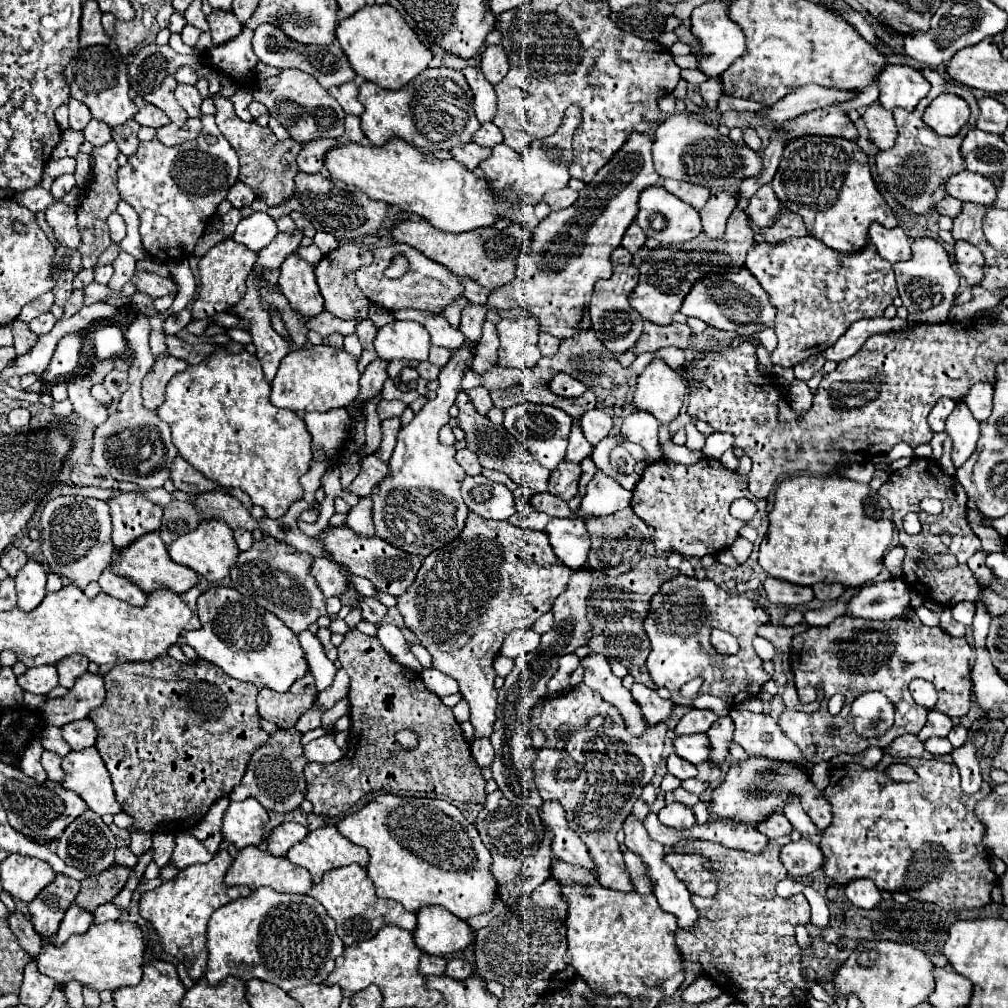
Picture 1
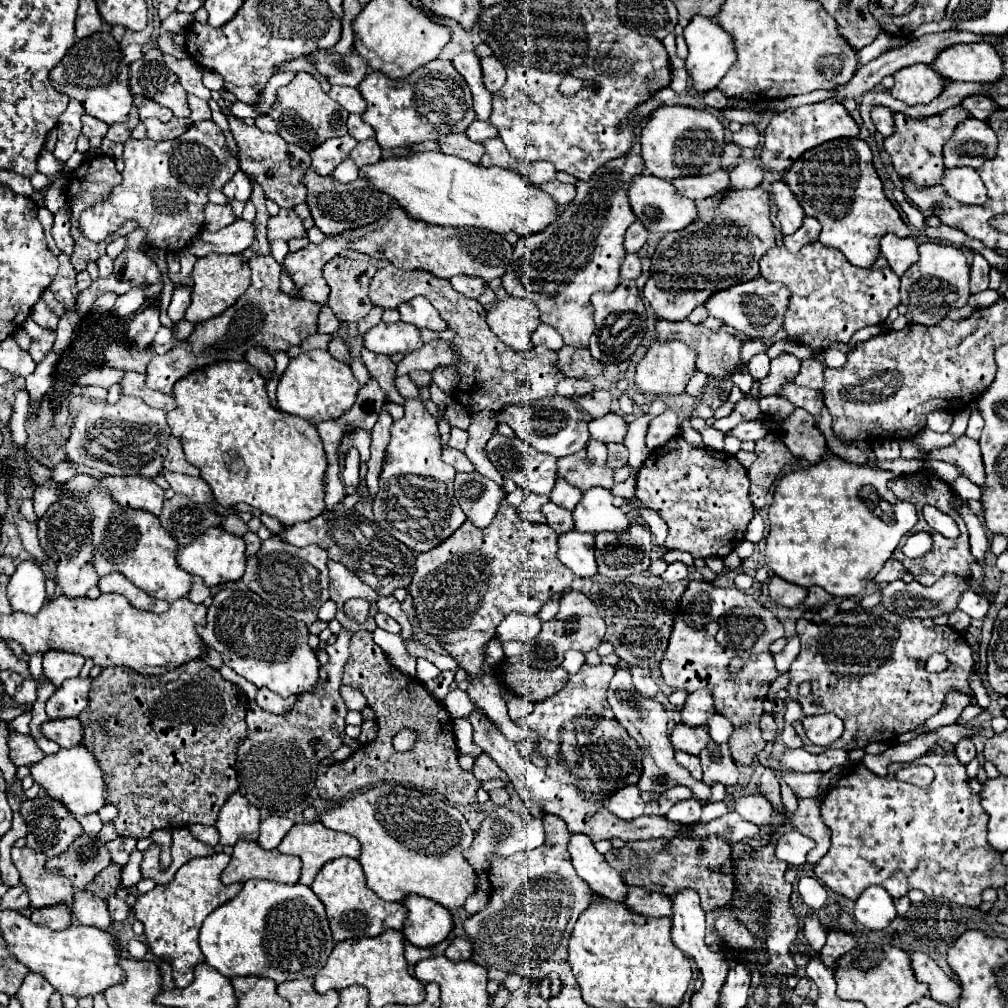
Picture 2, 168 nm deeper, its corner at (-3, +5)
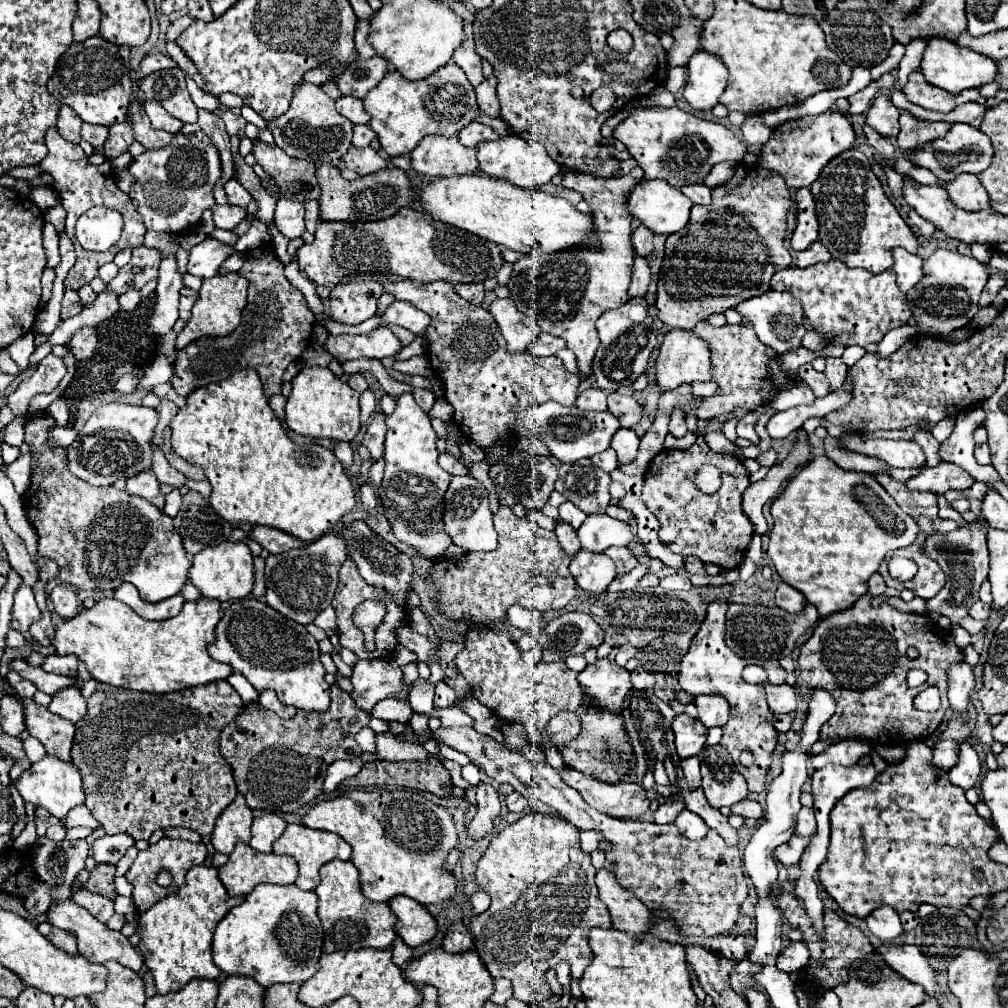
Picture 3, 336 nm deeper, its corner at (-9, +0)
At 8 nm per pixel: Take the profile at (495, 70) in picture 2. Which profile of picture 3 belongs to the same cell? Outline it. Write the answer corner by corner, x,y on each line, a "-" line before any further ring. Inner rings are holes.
492,75
488,77
484,83
480,83
476,87
476,97
478,97
478,107
492,115
492,117
498,117
498,99
496,99
496,85
498,85
498,79

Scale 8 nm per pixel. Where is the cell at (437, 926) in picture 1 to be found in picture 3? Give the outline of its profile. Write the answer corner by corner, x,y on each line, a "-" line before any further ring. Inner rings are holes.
394,897
390,901
394,915
398,917
396,929
408,947
420,947
436,937
438,923
434,915
410,897

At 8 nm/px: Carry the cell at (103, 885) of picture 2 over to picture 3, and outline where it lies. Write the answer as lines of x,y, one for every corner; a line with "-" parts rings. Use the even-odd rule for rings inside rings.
96,865
92,871
90,871
90,879
86,881
86,889
92,891
92,893
98,893
98,895
104,895
108,899
114,901
116,897
116,889
114,889
114,865

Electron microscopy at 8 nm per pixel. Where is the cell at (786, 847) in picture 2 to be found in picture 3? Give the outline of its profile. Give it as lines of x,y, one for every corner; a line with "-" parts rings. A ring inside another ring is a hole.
794,835
788,843
780,845
780,847
774,851
774,857
776,857
782,865
798,865
798,863
800,863
800,857
802,857
802,853
806,851
808,845
810,845
810,839

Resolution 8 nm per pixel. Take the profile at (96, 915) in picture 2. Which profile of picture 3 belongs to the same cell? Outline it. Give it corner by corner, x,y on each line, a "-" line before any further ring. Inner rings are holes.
84,887
74,889
74,891
72,891
72,899
74,899
78,905
86,907
86,909
88,909
98,921
102,921
102,923
106,923
106,921
114,915
114,903
112,903
110,899
106,899
106,897
102,897
102,895
96,895
96,893
90,893
90,891
84,889

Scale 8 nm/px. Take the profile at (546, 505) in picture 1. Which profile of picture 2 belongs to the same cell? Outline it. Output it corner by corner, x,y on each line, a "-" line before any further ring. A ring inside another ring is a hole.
548,502
542,506
542,514
546,516
546,524
556,532
556,534
562,534
562,532
570,532
574,528
574,520
572,520
572,512

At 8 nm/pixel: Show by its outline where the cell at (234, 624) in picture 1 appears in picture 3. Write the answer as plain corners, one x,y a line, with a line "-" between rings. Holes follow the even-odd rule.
256,597
232,601
216,625
216,639
208,651
216,661
228,663
234,671
242,673
256,691
276,691
284,705
308,711
326,711
330,705
330,685
324,679
326,671
318,659
316,639
304,625
280,615

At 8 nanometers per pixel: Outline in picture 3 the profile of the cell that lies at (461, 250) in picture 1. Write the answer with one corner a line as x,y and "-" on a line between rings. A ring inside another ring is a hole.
402,207
396,215
390,219
374,221
374,223
344,223
344,221
320,221
318,231
314,235
312,245
302,245
298,249
298,263
300,273
310,279
316,285
316,291
320,299
328,299
330,289
342,279
342,275
352,273
394,273
404,279
420,281
420,283
432,283
432,281
448,281
448,283
476,283
484,281
488,277
496,277
500,267
504,265
502,251
496,243
490,243
478,235
472,235
468,231
462,231
458,227
450,227
446,223
434,221
424,213
418,213
410,207

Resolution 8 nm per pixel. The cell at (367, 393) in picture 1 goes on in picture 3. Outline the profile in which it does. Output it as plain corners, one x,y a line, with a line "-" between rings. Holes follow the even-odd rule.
378,411
366,433
364,433
364,439
362,443
368,447
368,451
372,453
372,459
380,459
382,453
384,453
384,437
386,437
386,413
384,411

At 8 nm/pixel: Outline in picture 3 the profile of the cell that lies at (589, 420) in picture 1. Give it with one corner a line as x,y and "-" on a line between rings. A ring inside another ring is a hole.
618,429
612,437
612,449
618,453
620,463
630,463
638,451
638,435
634,429

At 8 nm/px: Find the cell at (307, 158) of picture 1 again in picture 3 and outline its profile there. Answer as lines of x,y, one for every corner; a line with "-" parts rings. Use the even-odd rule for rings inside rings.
350,147
348,153
344,157
338,159
336,167
348,167
352,171
358,171
360,175
368,175
368,173
374,173
374,171
380,171
384,167
388,167
386,159
382,159
372,147
364,147
364,149
358,149
358,147

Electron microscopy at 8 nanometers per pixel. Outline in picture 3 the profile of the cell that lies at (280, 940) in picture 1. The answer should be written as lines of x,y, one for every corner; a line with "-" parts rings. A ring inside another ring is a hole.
260,883
244,903
230,909
226,917
218,923
212,939
214,963
226,975
254,977
264,987
276,983
304,983
320,967
320,957
324,955
324,929
318,917
318,895
314,891
302,891
296,885
274,885

